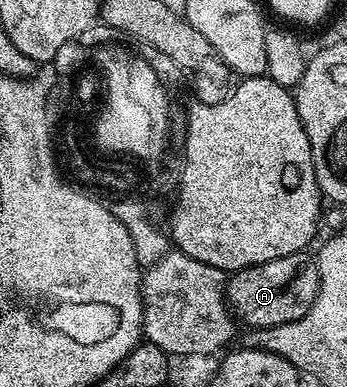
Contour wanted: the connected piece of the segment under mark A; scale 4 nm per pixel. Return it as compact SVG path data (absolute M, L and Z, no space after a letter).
M309 253L289 254L264 264L249 266L243 270L233 271L225 283L228 305L239 323L247 322L254 330L269 330L271 326L288 324L300 320L312 308L318 295L318 264Z

